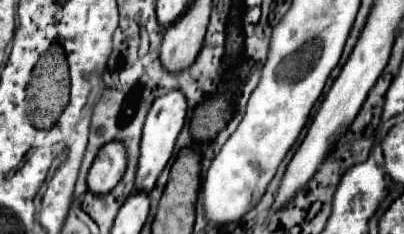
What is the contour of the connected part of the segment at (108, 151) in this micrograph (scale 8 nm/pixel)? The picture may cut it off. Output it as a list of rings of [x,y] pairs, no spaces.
[[[123,141],[103,145],[89,169],[89,191],[95,195],[111,191],[123,177],[123,169],[127,169],[127,149],[123,149]]]

